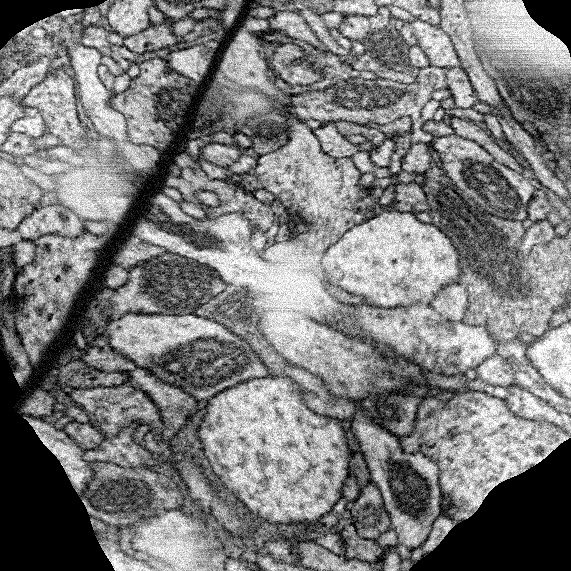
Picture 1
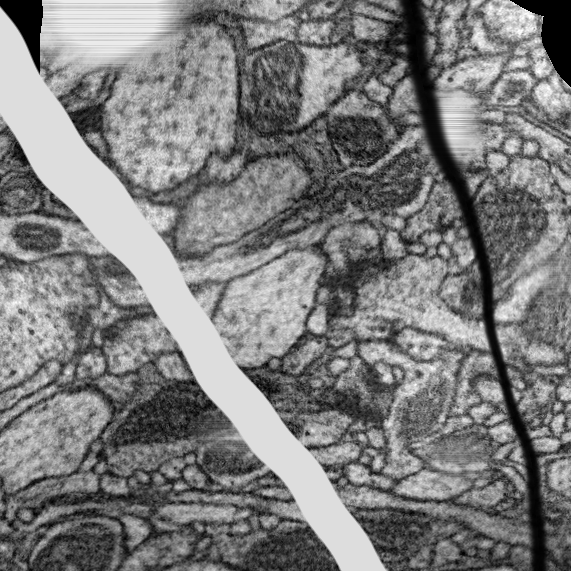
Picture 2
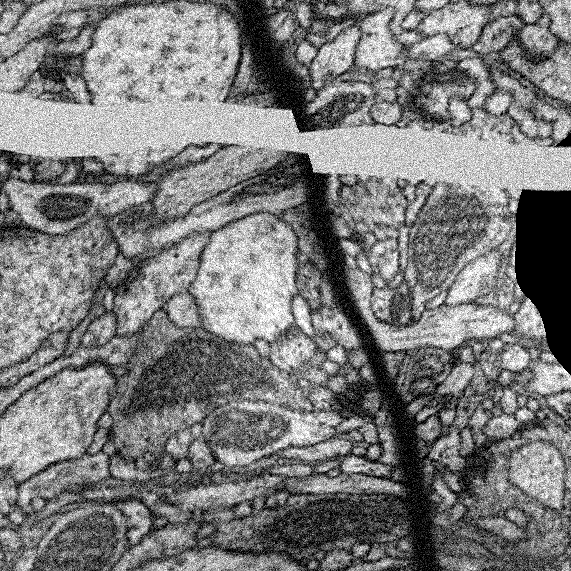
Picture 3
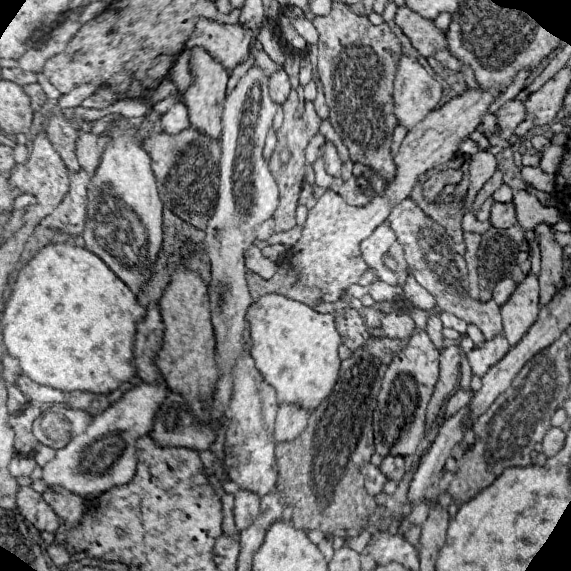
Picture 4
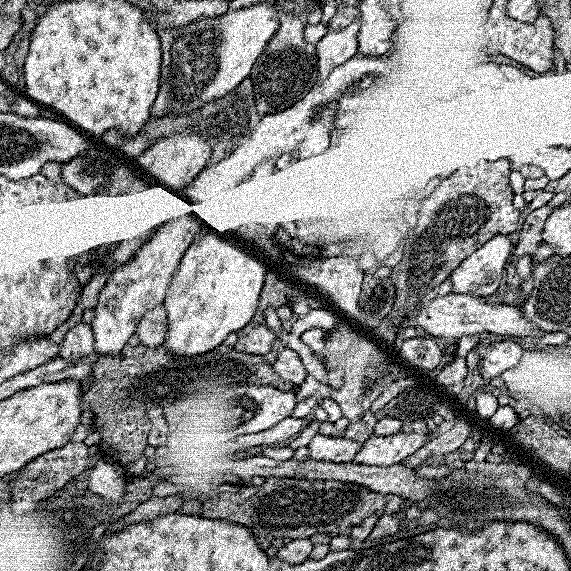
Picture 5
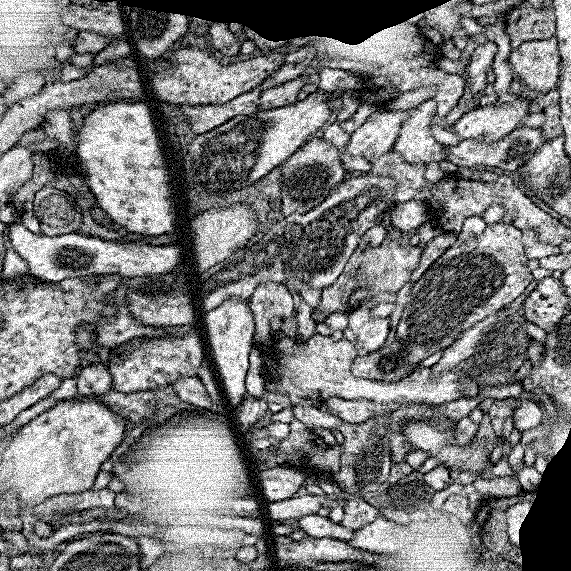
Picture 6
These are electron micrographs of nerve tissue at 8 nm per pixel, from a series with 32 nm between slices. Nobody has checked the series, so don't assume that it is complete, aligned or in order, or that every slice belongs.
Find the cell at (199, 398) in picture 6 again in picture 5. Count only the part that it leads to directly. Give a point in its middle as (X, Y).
(152, 330)

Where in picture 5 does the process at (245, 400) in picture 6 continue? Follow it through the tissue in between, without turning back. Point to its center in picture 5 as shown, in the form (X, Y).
(255, 340)

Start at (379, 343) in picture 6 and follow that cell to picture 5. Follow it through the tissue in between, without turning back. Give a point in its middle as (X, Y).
(387, 243)

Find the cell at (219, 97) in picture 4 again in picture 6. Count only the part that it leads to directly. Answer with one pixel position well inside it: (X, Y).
(377, 136)

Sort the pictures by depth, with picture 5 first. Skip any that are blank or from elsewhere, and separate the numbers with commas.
5, 1, 4, 3, 2, 6

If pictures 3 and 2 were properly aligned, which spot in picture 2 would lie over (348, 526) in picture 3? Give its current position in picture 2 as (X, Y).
(328, 562)

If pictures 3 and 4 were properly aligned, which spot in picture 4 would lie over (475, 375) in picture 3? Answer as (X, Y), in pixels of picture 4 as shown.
(494, 153)

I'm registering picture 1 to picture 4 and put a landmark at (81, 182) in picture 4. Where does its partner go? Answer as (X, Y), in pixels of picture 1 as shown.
(135, 377)

